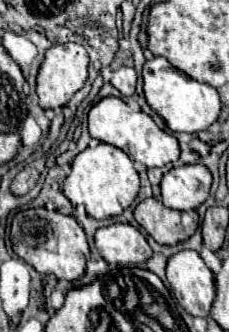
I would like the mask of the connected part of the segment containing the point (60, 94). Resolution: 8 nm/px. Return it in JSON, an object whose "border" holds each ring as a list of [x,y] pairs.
{"border":[[[63,43],[63,45],[53,45],[41,63],[39,75],[37,75],[37,95],[39,95],[39,105],[43,109],[59,109],[65,107],[71,97],[85,85],[89,73],[89,55],[83,45],[79,43]]]}

